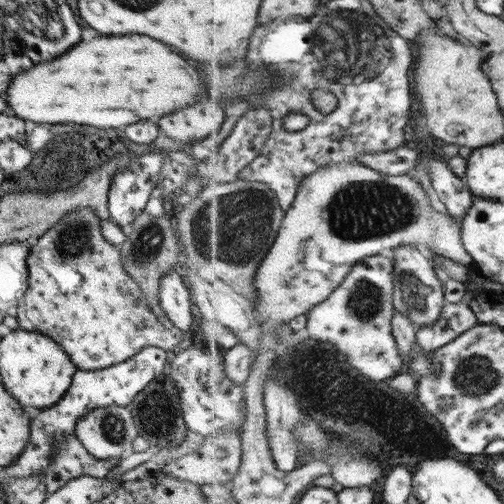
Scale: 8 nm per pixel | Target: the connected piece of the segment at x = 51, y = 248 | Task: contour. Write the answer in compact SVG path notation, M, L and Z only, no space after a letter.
M88 209L66 215L41 237L34 240L26 260L28 272L27 290L13 309L18 328L27 332L39 332L47 336L69 356L77 371L107 368L123 362L146 347L161 348L169 356L194 337L192 332L179 330L171 324L163 310L155 303L148 304L121 267L117 246L106 242L99 233L99 222Z

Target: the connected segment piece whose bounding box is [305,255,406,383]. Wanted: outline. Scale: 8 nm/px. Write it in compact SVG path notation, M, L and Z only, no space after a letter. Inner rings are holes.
M369 256L352 269L340 288L324 303L309 311L306 336L335 344L347 356L351 365L365 377L384 381L406 370L393 334L394 261L391 256Z

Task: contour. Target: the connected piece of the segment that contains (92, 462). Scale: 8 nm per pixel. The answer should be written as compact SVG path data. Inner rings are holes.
M74 434L67 436L63 444L57 444L57 450L49 456L49 466L45 468L44 488L48 493L55 492L67 480L78 476L91 476L104 479L107 471L119 463L121 457L97 460L82 447Z

